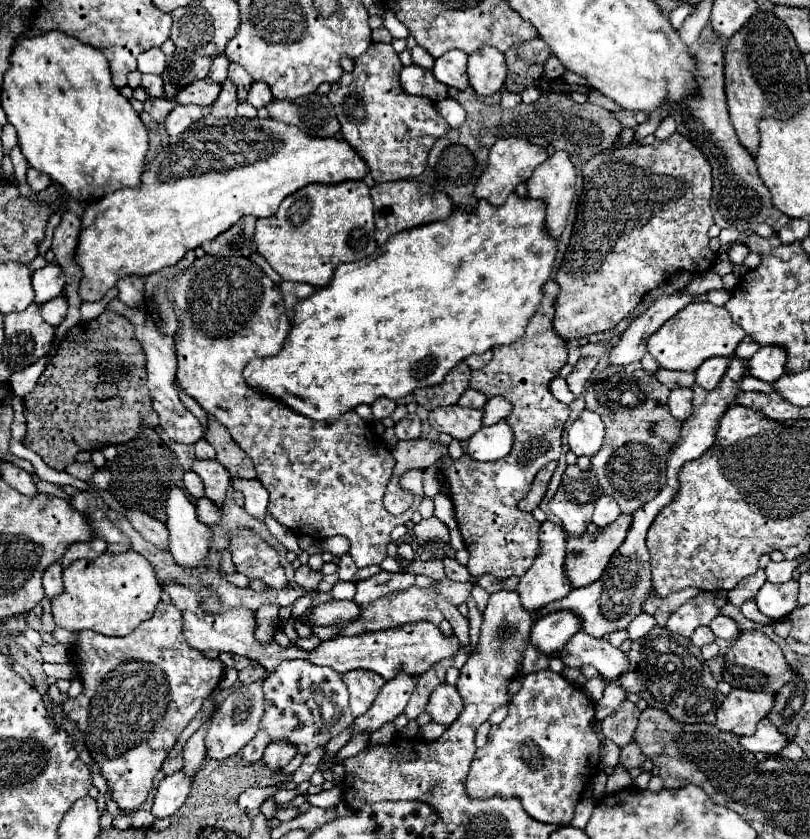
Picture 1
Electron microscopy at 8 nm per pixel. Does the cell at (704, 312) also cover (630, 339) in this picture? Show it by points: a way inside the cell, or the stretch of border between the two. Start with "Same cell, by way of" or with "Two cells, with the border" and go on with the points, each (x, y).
Two cells, with the border (648, 353), (647, 342), (649, 338), (661, 326), (664, 326), (667, 320), (676, 316), (677, 312), (683, 310), (685, 306), (688, 306), (695, 299)

